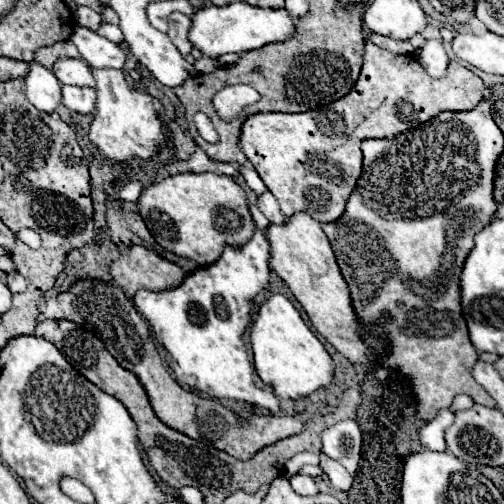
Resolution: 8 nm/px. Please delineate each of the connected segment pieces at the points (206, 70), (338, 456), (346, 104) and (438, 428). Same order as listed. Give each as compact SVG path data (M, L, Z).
M200 58L200 60L196 60L194 62L194 68L196 68L196 72L200 72L200 74L210 74L210 72L214 72L214 70L218 70L220 68L220 64L218 64L218 60L212 60L212 58Z
M342 420L322 432L322 452L340 462L348 472L356 472L362 450L362 432L354 420Z
M370 40L366 42L362 72L354 88L322 110L308 110L302 114L254 114L242 126L240 148L256 168L268 190L280 204L286 218L296 212L308 212L316 222L336 222L346 208L346 202L362 172L360 142L364 138L392 138L406 130L416 128L422 122L438 116L444 110L468 112L482 100L484 82L472 70L460 62L450 62L448 74L440 80L430 78L414 56L396 56L384 48L378 48Z
M442 408L434 420L430 420L422 430L420 430L420 442L428 448L428 450L436 450L436 452L444 452L446 450L446 442L444 442L444 432L446 428L452 424L454 420L454 412L450 408Z

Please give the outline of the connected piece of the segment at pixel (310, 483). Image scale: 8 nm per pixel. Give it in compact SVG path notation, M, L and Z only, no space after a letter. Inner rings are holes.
M296 474L296 476L290 478L290 484L292 484L294 492L300 494L300 496L314 496L314 494L318 494L318 486L316 486L314 478L310 478L310 476Z

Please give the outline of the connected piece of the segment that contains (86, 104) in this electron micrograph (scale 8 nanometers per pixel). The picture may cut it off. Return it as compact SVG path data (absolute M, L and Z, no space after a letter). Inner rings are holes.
M62 86L62 104L76 114L90 114L96 106L96 90L80 86Z

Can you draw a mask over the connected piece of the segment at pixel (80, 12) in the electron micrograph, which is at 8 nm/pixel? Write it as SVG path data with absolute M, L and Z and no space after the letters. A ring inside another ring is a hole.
M78 6L76 10L76 22L84 28L90 28L90 30L96 30L102 22L102 16L98 12L94 12L92 8L86 8L86 6Z

